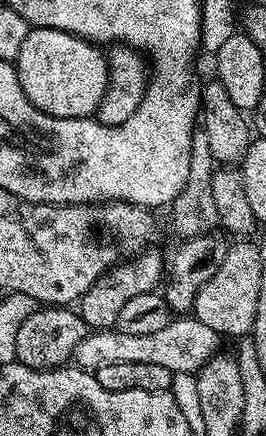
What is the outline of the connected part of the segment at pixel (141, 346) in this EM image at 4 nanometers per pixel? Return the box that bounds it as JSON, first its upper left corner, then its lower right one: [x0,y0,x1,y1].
[73,316,220,375]

